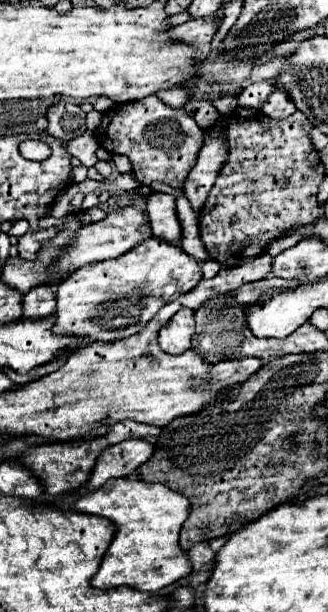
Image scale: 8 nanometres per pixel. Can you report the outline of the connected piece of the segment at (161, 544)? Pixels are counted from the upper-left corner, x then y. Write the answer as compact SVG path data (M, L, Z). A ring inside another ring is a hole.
M133 478L109 480L105 486L83 494L75 502L75 510L109 518L117 526L117 534L103 556L101 568L93 576L95 588L129 586L141 592L157 592L191 574L191 560L179 546L179 532L189 518L191 500L165 484Z

